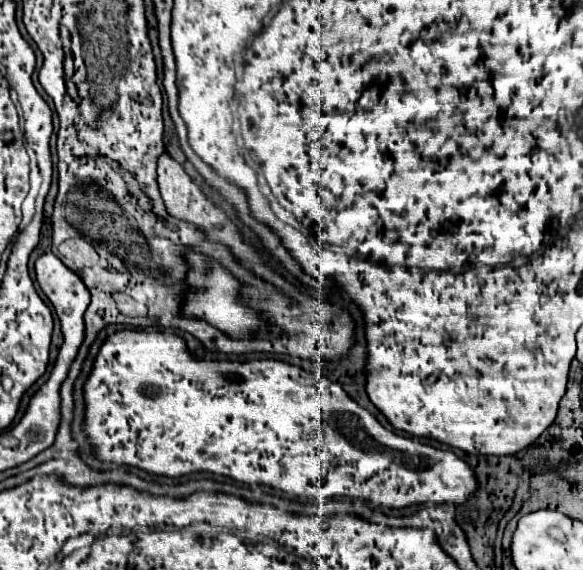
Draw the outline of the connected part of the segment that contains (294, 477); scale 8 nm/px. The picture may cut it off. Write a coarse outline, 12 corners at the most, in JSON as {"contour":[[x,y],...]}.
{"contour":[[116,332],[100,460],[380,508],[462,504],[450,450],[278,360]]}

